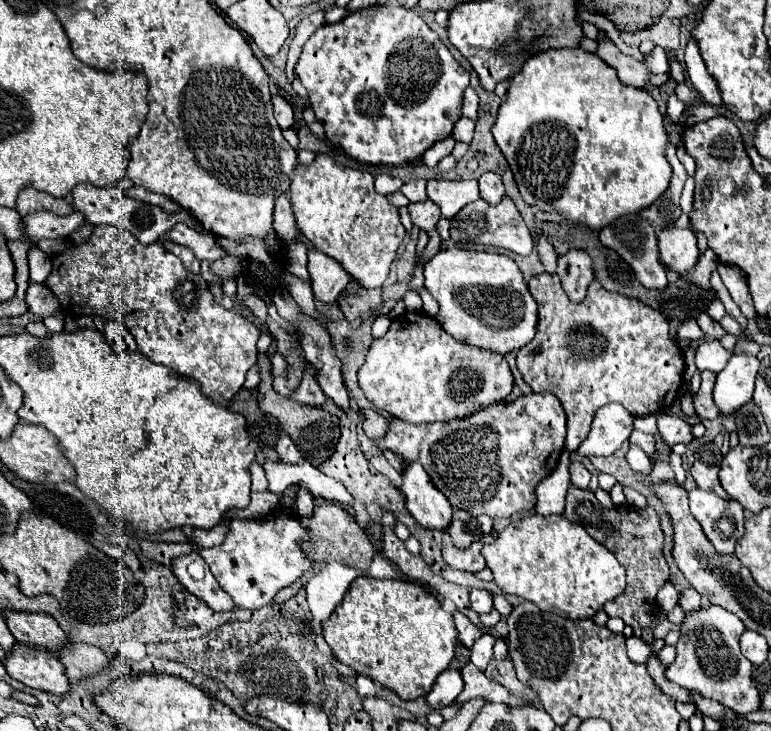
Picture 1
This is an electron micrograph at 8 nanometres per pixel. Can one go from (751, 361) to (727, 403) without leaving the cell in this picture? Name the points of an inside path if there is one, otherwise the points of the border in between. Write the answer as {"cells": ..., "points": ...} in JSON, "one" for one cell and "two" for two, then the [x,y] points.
{"cells":"one","points":[[740,377],[732,386]]}

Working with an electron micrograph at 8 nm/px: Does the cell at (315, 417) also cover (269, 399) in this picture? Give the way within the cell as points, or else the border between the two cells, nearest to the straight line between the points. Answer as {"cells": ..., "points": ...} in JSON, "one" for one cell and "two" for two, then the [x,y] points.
{"cells":"one","points":[[291,415]]}

